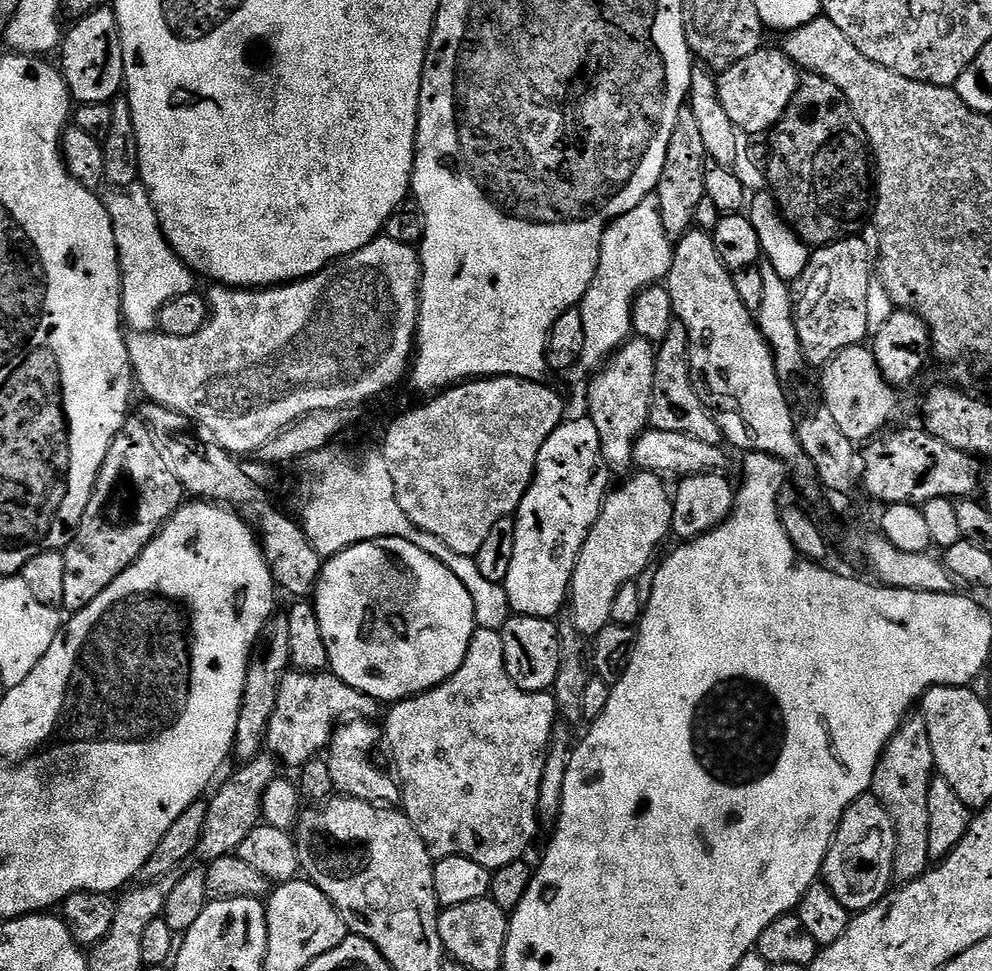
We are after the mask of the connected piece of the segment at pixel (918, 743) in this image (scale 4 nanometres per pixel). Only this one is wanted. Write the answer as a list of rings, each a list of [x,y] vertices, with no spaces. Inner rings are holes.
[[[912,714],[902,727],[890,738],[880,755],[874,770],[871,795],[882,802],[886,814],[896,827],[896,857],[894,858],[893,877],[897,881],[916,880],[930,867],[930,809],[928,794],[930,782],[934,779],[936,763],[934,750],[930,750],[930,734],[926,730],[923,715]]]

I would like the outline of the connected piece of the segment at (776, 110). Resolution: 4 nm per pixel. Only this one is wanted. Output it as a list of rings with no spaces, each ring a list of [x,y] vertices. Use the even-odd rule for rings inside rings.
[[[760,47],[756,53],[742,58],[719,73],[717,84],[718,98],[733,126],[741,133],[749,132],[752,136],[771,133],[772,129],[786,114],[786,106],[800,88],[801,73],[796,63],[779,47]]]

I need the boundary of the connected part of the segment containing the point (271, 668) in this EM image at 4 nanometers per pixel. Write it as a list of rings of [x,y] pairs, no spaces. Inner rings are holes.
[[[280,614],[261,632],[252,650],[252,656],[248,660],[246,686],[242,694],[242,706],[238,710],[238,726],[234,745],[234,756],[235,759],[238,758],[237,761],[252,760],[265,751],[270,718],[278,702],[278,686],[282,686],[282,678],[290,671],[291,662],[288,618],[287,615]]]

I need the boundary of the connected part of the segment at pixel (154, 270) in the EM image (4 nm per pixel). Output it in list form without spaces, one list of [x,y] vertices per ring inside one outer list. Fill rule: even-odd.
[[[137,182],[111,194],[113,196],[107,197],[106,203],[114,226],[114,242],[118,242],[122,320],[131,331],[154,332],[160,326],[162,306],[194,291],[194,273],[168,245],[158,214],[150,202],[150,194],[143,184]]]

